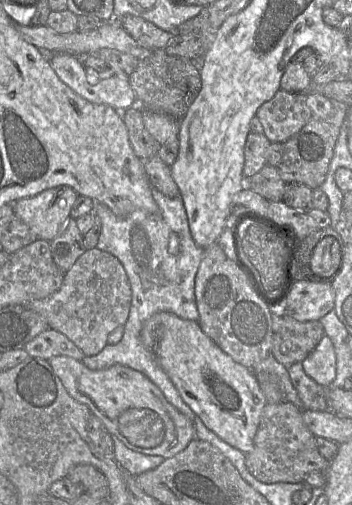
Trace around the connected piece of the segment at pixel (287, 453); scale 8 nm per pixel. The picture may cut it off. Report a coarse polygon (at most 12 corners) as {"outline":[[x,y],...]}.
{"outline":[[265,406],[246,466],[266,484],[328,468],[300,406]]}

